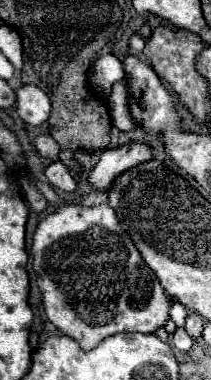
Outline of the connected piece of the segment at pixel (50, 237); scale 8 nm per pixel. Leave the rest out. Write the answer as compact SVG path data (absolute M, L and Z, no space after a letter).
M70 204L48 214L34 232L32 266L38 276L38 288L44 298L48 320L66 336L72 336L82 348L98 346L104 336L116 332L154 332L168 320L170 300L162 290L154 272L142 262L142 256L130 242L130 236L118 226L116 214L110 206L80 206Z

